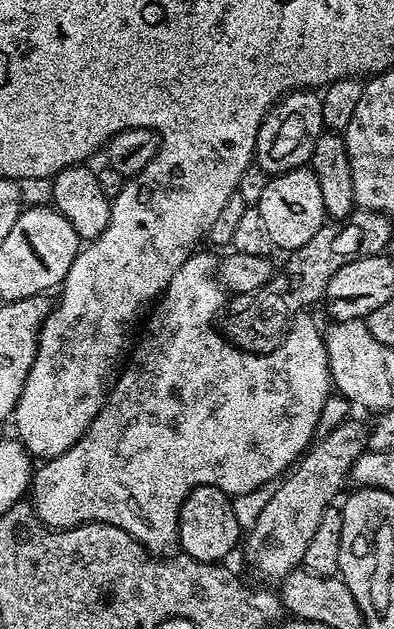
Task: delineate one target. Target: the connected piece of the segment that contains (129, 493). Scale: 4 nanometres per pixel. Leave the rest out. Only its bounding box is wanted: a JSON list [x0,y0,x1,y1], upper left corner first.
[28,250,332,554]

